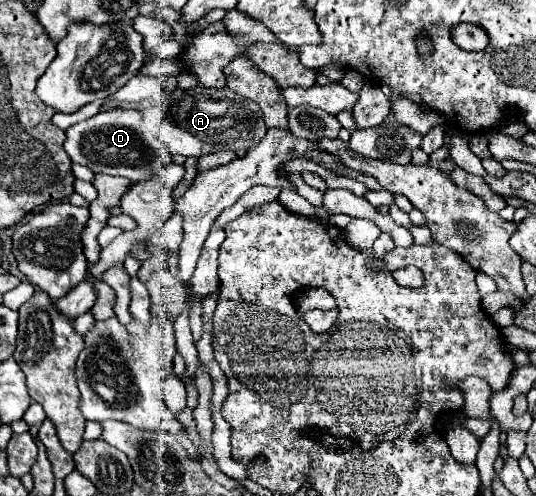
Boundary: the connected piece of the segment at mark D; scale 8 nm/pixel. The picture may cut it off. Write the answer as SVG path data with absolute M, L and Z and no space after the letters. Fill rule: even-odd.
M104 110L84 122L74 124L66 130L64 148L72 162L84 164L96 174L122 176L134 182L150 180L166 166L166 144L162 144L162 140L158 140L158 136L146 128L142 122L142 112L138 110Z

